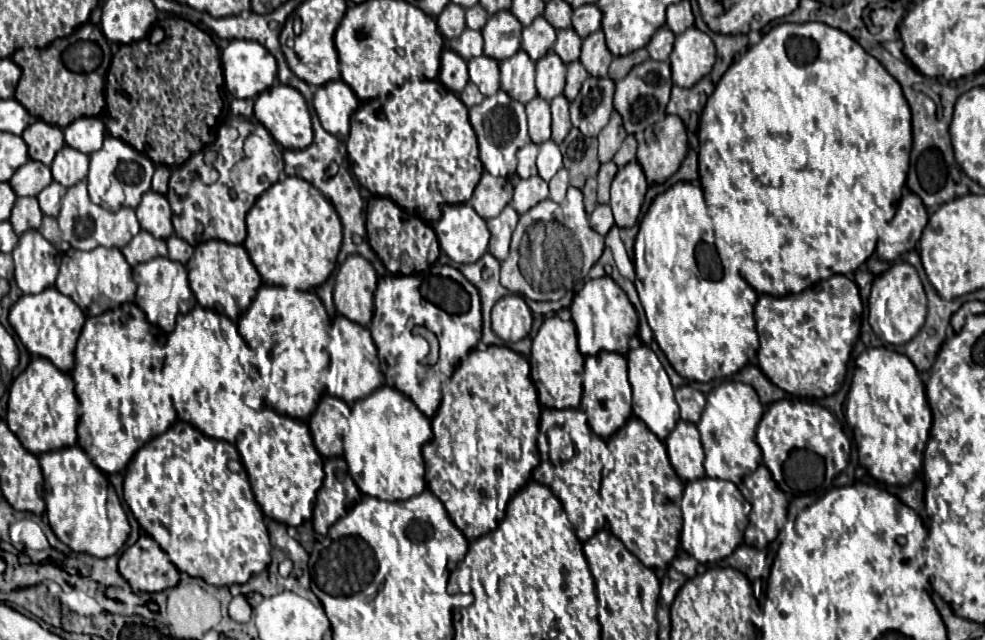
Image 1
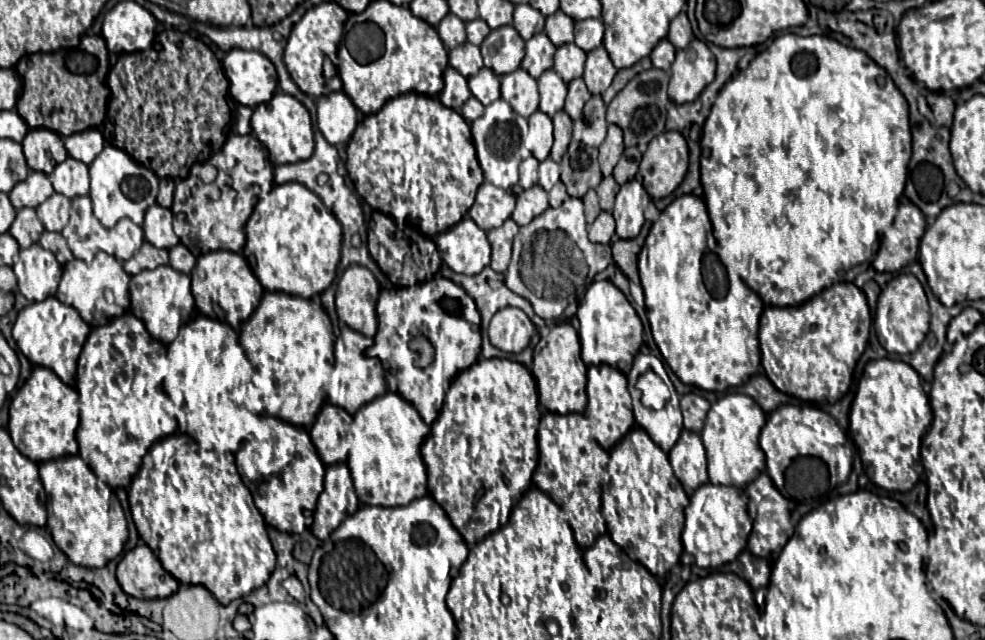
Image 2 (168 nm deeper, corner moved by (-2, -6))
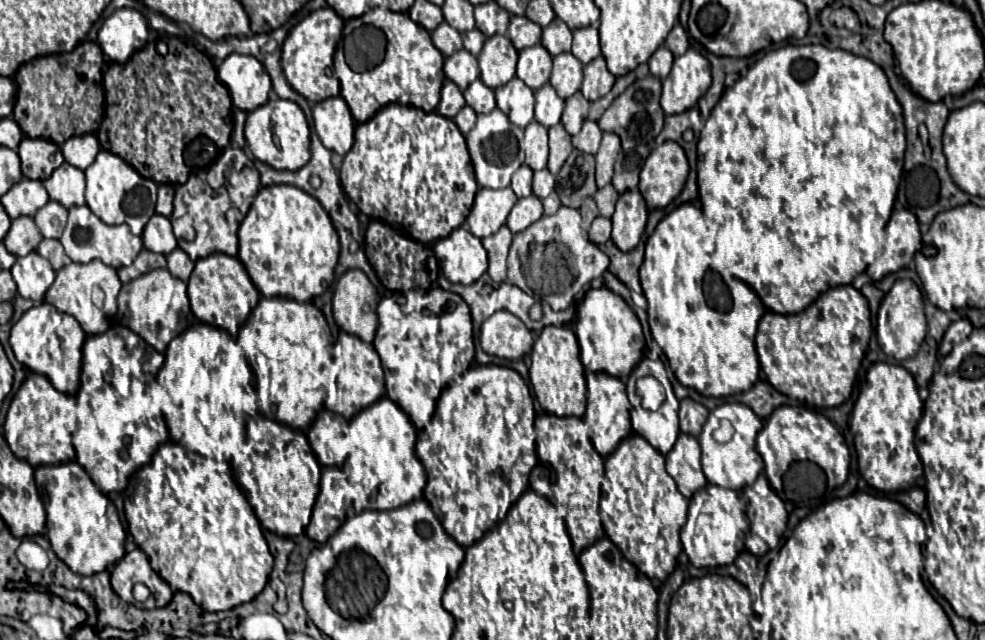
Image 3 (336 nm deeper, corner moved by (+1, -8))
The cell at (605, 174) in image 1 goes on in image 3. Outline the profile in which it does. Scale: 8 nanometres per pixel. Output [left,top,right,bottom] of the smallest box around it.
[594,184,618,218]

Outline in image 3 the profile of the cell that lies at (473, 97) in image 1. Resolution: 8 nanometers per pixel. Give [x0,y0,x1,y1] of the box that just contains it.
[454,106,476,136]

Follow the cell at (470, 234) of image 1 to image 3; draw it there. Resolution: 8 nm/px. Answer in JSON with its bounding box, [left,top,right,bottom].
[434,226,488,284]

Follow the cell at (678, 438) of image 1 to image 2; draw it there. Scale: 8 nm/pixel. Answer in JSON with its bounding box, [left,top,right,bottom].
[669,432,709,494]

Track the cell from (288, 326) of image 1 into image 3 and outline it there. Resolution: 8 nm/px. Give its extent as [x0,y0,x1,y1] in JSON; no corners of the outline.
[236,298,344,430]

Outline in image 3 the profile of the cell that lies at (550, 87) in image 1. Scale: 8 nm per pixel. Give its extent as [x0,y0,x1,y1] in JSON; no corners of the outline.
[534,84,564,128]

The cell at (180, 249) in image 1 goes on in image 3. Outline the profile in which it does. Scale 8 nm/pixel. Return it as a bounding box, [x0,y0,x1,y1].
[166,248,194,282]

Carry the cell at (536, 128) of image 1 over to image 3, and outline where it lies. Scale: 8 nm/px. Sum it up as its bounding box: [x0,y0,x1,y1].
[524,120,548,170]

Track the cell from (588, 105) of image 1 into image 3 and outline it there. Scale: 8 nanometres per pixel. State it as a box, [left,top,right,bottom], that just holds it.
[572,120,602,154]

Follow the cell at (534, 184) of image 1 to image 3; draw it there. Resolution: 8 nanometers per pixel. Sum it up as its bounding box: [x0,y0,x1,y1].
[506,194,544,234]

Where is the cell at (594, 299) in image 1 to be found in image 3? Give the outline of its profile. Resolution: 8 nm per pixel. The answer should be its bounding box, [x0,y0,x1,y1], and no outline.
[576,288,646,380]

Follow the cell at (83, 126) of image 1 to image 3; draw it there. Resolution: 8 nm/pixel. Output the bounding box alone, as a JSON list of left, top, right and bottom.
[62,134,100,170]

